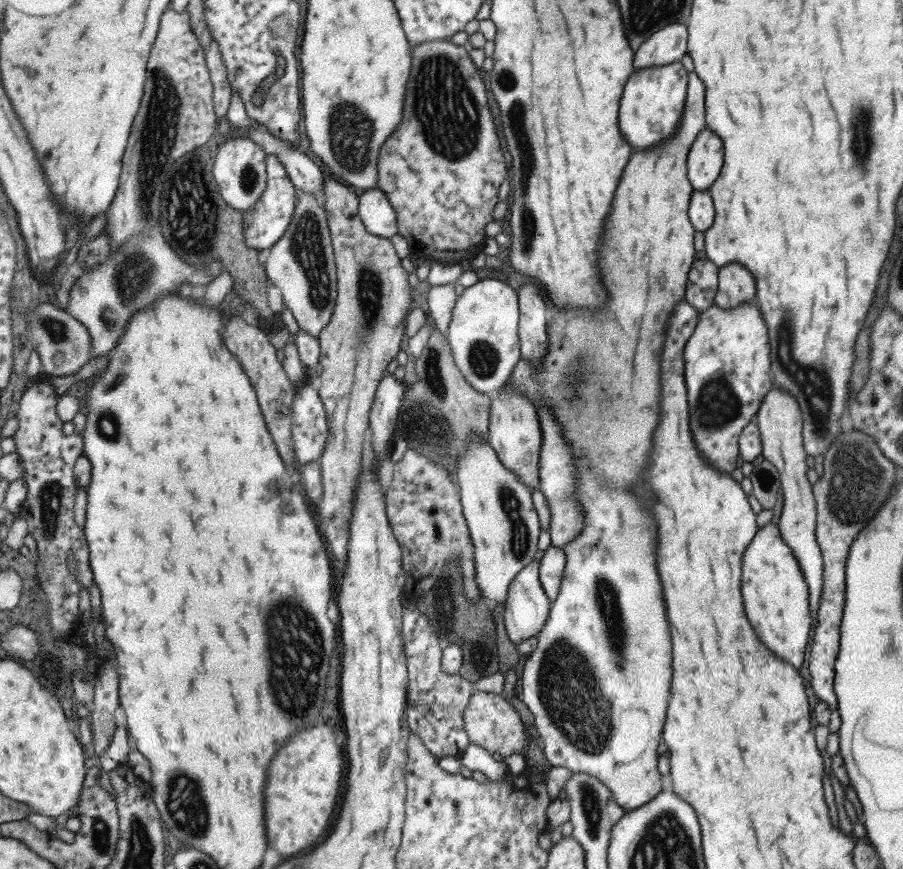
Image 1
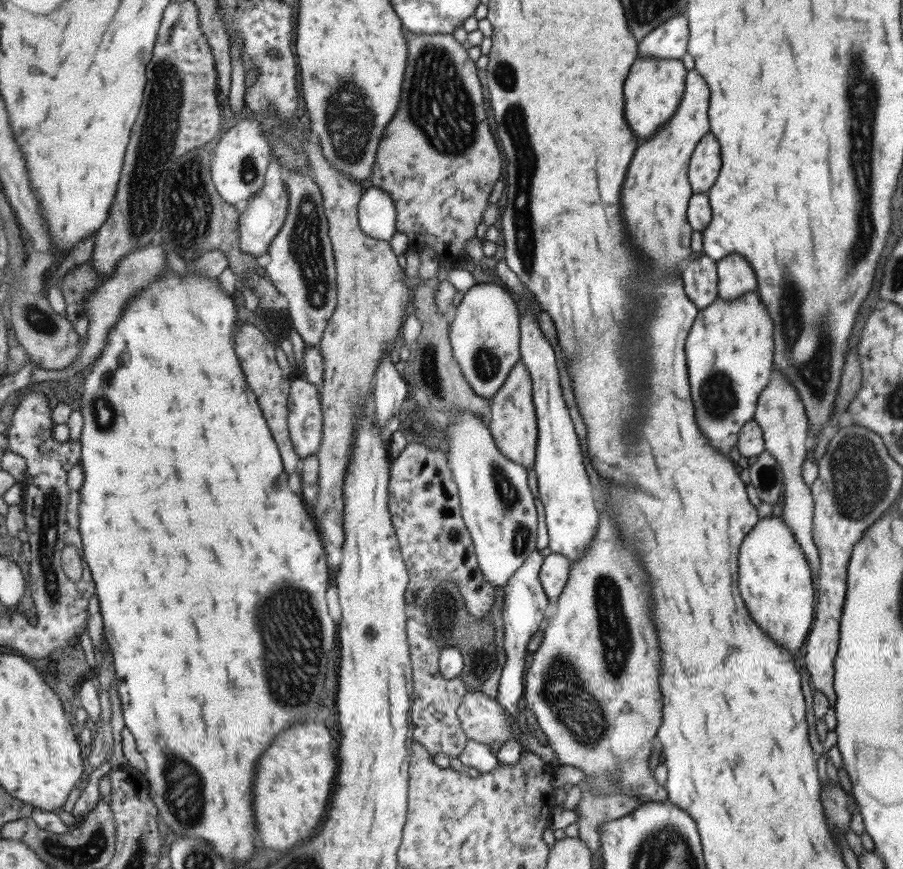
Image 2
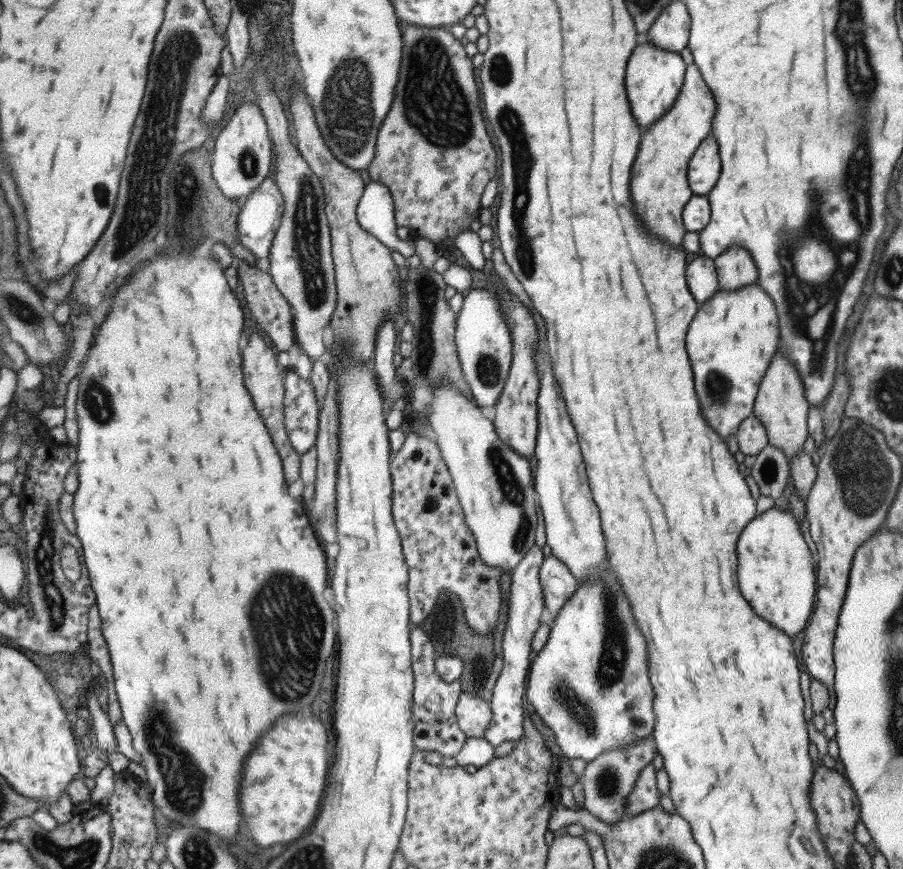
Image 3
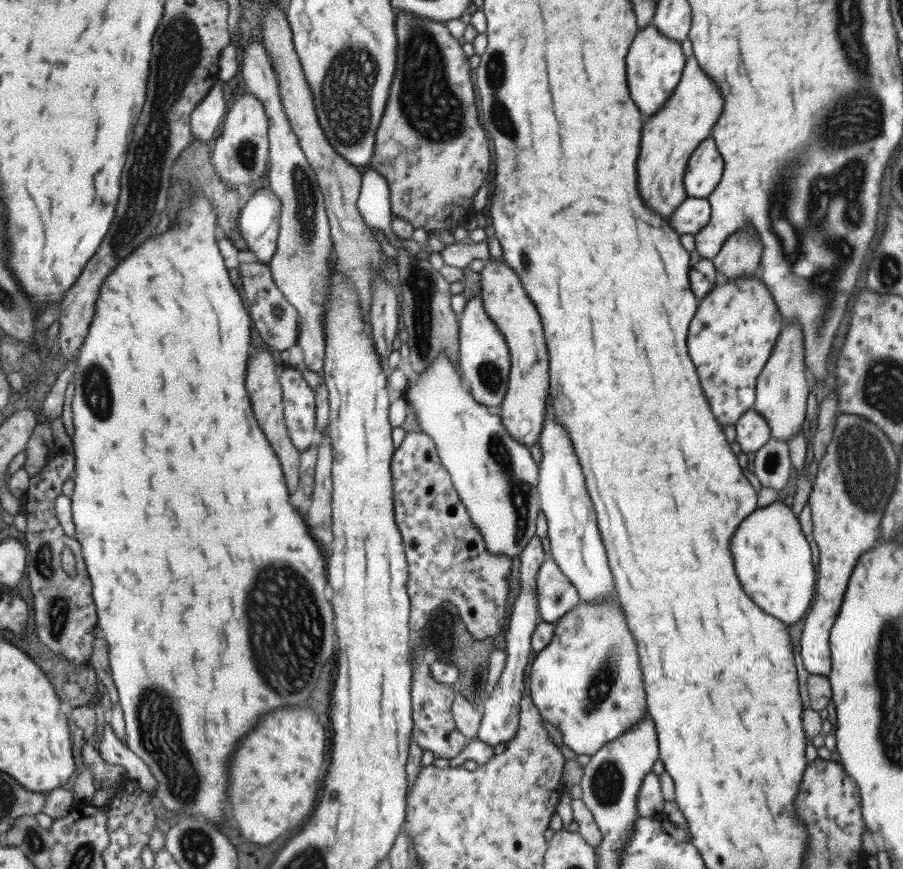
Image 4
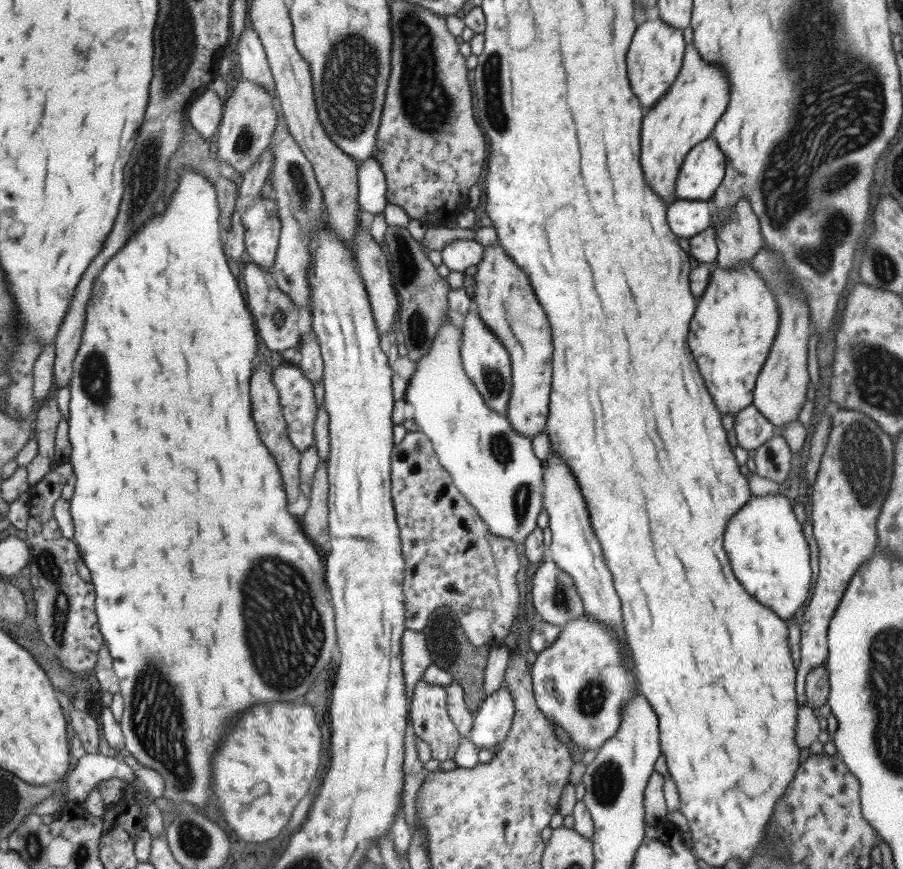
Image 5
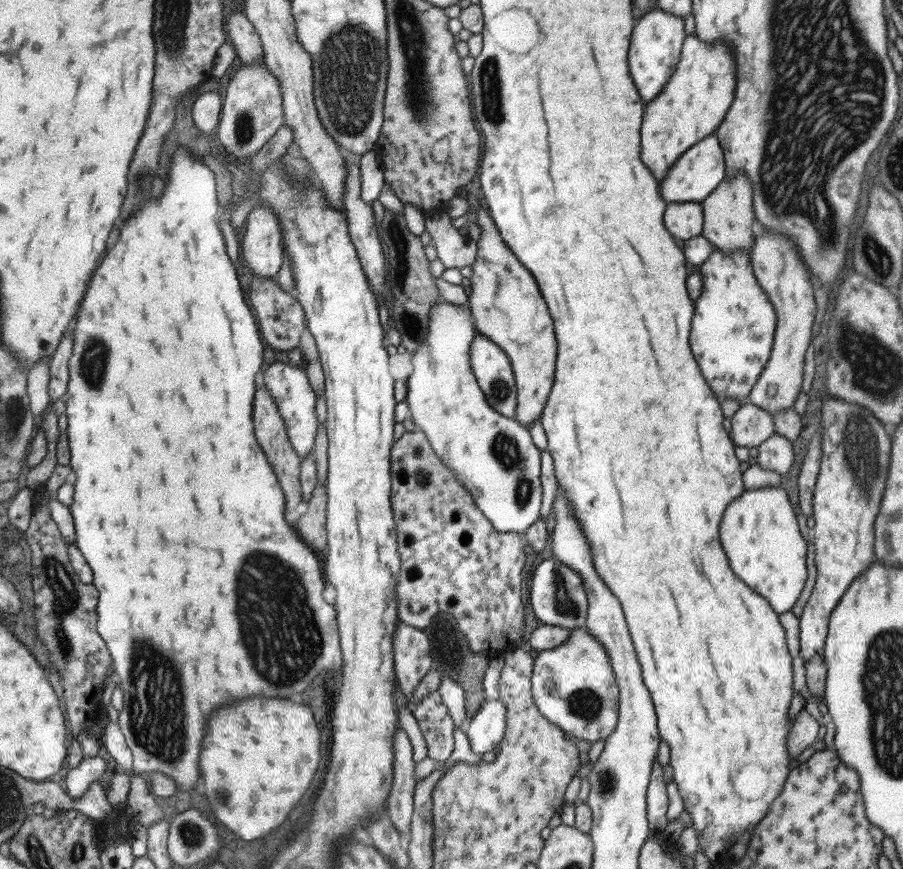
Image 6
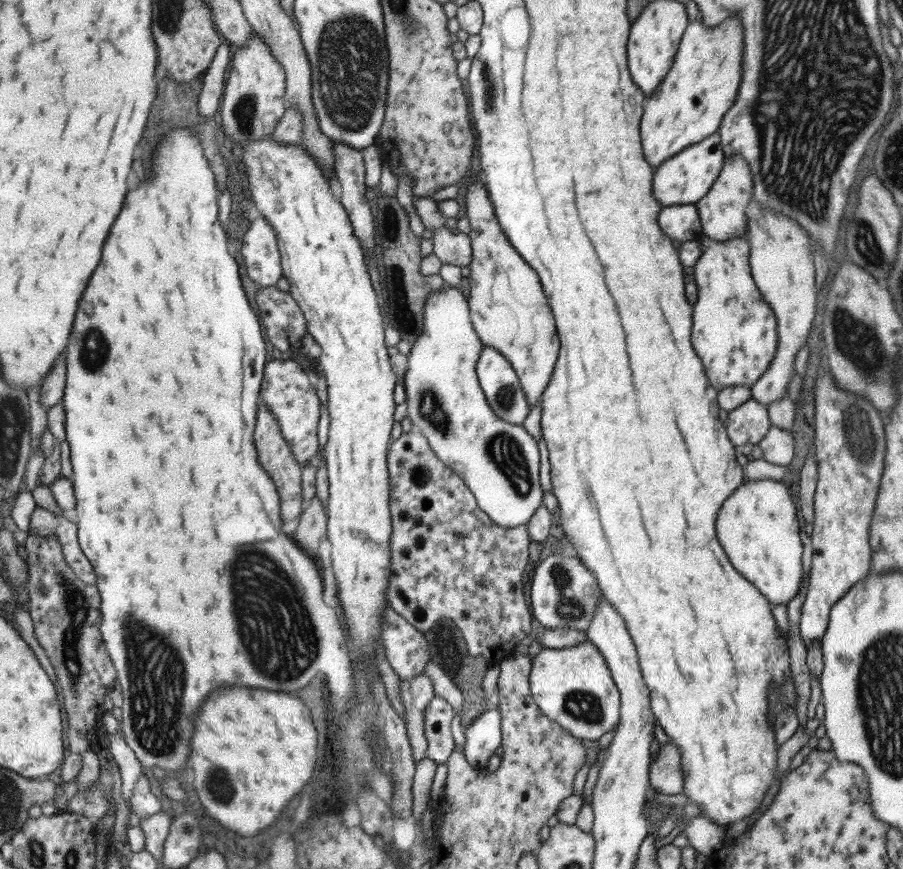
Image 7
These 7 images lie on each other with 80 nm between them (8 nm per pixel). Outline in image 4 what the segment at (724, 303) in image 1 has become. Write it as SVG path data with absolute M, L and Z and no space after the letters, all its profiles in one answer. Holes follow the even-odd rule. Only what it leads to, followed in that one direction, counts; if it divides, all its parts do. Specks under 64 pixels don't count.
M743 228L725 238L711 261L721 279L759 277L757 266L760 264L761 253L759 237L755 236L751 228Z

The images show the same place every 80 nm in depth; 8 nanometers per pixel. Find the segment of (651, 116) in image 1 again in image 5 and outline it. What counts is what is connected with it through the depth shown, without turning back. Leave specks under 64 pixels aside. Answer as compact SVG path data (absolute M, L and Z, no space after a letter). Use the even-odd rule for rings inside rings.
M659 17L638 19L625 60L628 83L643 110L654 106L679 72L686 45L681 33L678 28L669 26Z

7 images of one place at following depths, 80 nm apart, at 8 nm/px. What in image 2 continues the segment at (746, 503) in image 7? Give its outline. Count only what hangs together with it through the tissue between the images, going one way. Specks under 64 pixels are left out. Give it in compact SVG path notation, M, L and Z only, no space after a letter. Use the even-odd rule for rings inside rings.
M769 515L758 521L747 531L738 548L737 559L738 591L748 610L749 616L766 632L777 646L791 652L791 662L805 642L814 613L815 588L811 585L812 576L805 555L795 540L791 529L781 517Z

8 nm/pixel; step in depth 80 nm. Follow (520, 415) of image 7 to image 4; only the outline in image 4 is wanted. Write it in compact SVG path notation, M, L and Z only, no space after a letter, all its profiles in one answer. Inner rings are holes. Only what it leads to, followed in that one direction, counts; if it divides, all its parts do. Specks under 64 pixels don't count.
M473 297L460 318L459 363L461 373L476 399L487 406L502 406L510 388L512 356L502 329L487 314L483 297Z

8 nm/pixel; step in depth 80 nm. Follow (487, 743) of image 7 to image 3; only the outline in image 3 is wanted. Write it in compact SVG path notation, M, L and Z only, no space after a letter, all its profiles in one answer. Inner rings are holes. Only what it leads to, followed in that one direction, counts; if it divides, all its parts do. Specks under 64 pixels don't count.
M535 545L525 555L525 558L513 570L510 585L510 597L508 605L508 619L505 633L502 636L502 650L504 668L496 682L491 706L494 706L495 716L491 719L490 728L484 736L491 746L499 746L507 740L520 741L525 736L524 718L525 692L527 692L527 676L530 677L532 643L536 632L542 626L541 616L545 612L546 599L543 590L540 571L545 562L545 554L541 547Z

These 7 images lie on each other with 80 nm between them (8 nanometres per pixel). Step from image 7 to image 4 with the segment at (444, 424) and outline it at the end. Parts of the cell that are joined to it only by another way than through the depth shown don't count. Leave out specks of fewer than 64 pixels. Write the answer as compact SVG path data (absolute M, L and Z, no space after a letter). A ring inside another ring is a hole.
M439 353L439 356L432 362L432 365L427 367L418 377L417 382L408 389L406 393L406 399L412 407L416 409L417 421L419 426L424 429L424 432L428 434L435 445L437 445L438 453L445 468L452 474L452 481L456 486L458 493L460 494L462 501L466 504L466 507L470 510L472 519L475 524L480 528L480 533L483 533L486 540L487 548L494 555L507 555L511 558L515 556L521 556L522 552L527 548L527 545L531 542L531 539L537 532L537 516L542 511L542 504L540 503L540 468L537 466L537 462L533 460L533 454L531 454L531 447L526 444L520 443L518 440L513 439L513 436L509 436L506 424L503 424L501 415L491 414L487 405L484 405L481 401L476 399L472 390L466 384L464 377L462 376L461 369L456 367L452 358L447 353Z

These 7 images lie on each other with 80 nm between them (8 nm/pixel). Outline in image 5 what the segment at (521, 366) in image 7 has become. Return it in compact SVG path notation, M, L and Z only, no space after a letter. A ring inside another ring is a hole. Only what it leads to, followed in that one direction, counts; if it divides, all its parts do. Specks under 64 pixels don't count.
M499 242L496 245L485 246L484 257L476 265L474 275L476 281L475 308L489 325L490 329L502 340L510 352L512 360L513 392L507 412L508 419L525 438L533 439L539 432L545 432L550 416L551 396L551 321L543 305L539 304L537 294L529 275L510 257L504 246Z

